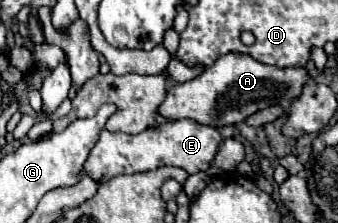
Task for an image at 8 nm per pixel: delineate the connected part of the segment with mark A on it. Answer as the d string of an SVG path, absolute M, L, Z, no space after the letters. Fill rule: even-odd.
M227 53L219 57L213 67L207 67L199 77L169 87L165 101L159 107L159 115L177 121L193 119L203 125L223 127L245 121L249 115L277 105L283 99L293 101L303 91L303 85L309 81L305 67L287 67L279 69L275 65L263 65L247 53Z

